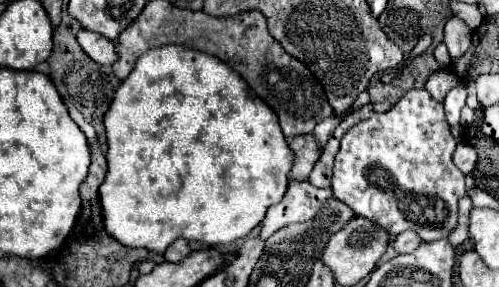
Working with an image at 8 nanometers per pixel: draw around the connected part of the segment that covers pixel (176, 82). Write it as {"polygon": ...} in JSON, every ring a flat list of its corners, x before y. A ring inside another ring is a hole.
{"polygon":[[182,45,152,47,144,55,140,55,132,73,118,87,112,105,104,115,104,125,108,135,108,153,106,153,108,171,100,185,102,217,104,217,106,231,126,247,146,247,150,251,164,253,166,247,178,237,184,237,188,241,200,241,210,247,242,239,256,225,262,223,268,207,276,205,284,197,288,187,288,173,294,167,294,151,286,143,286,137,280,131,280,123,274,111,270,111,270,107,266,107,266,103,262,103,262,99,258,99,258,95,254,95,250,87,236,75,236,71,230,69,224,61,220,61,214,55,190,47,182,47]]}

